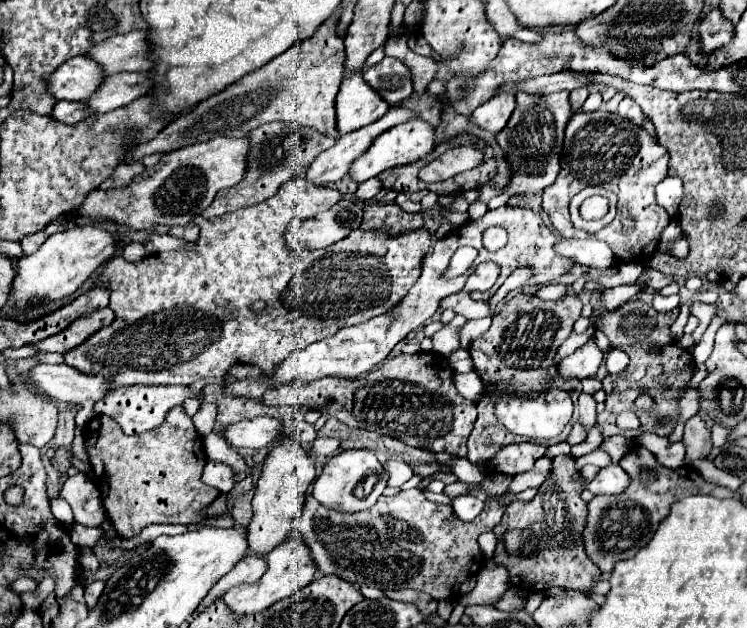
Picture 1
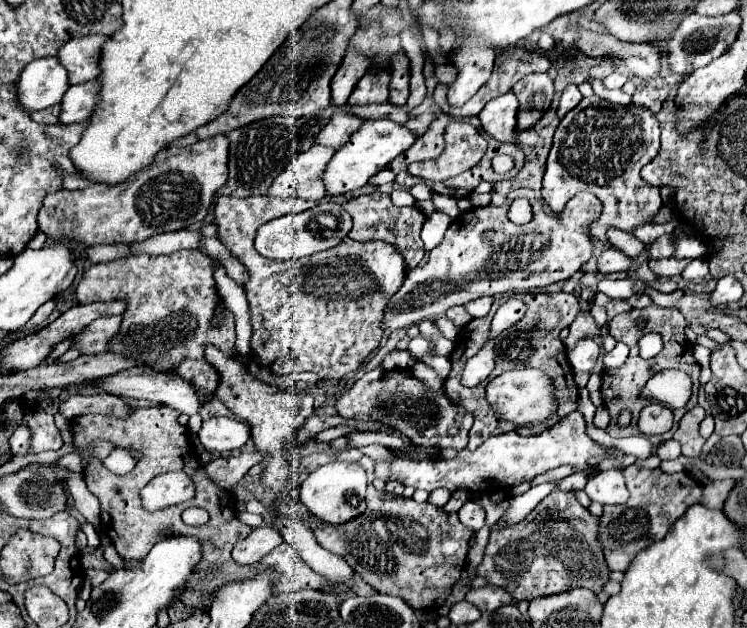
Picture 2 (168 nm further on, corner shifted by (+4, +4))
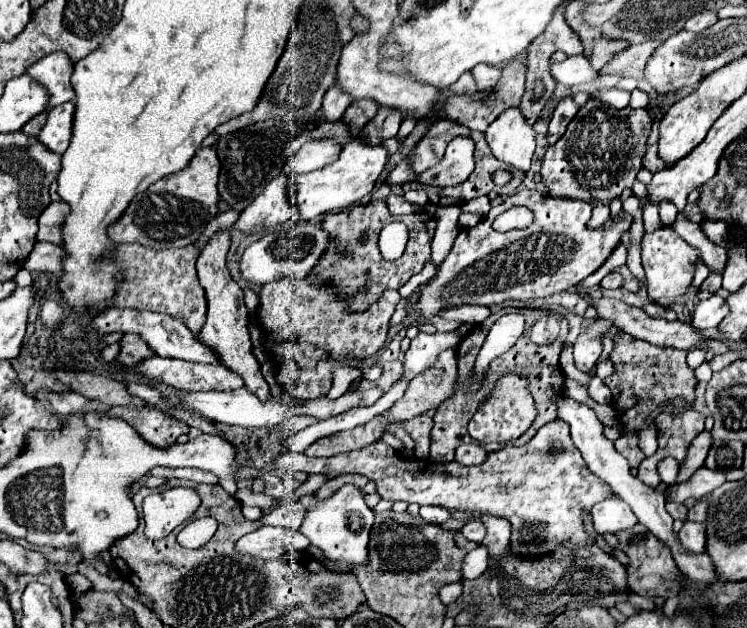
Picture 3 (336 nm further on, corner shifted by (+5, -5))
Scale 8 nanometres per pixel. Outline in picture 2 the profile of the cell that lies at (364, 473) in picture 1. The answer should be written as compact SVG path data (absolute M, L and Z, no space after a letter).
M333 460L305 478L305 482L301 484L301 502L319 520L339 524L359 516L365 510L365 490L367 490L367 472L359 462Z

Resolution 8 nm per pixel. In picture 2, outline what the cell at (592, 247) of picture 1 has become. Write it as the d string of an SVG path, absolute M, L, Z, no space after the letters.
M607 248L601 252L601 256L597 258L597 268L603 274L611 274L611 272L627 272L631 270L631 266L635 264L643 264L649 260L649 248L645 252L641 252L641 256L637 258L627 258L619 248Z

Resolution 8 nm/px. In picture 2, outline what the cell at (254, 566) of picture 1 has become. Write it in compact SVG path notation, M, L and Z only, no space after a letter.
M255 528L247 538L235 544L233 560L243 566L261 562L275 546L281 544L281 534L271 528Z

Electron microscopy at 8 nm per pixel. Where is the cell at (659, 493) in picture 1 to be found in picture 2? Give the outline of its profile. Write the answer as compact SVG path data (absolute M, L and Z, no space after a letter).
M635 464L625 468L627 488L631 492L625 506L605 506L599 516L599 542L607 560L609 570L625 572L631 558L651 542L663 538L671 528L671 522L679 518L687 506L695 504L703 496L703 486L693 480L685 480L685 472L665 474L663 470L645 470Z

